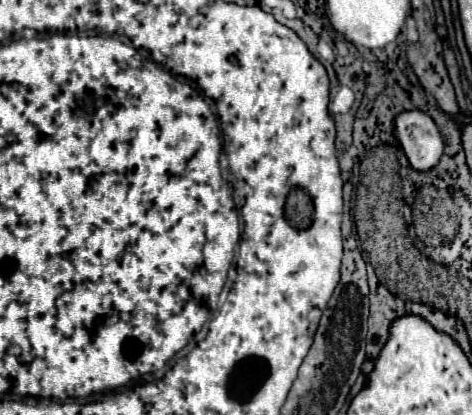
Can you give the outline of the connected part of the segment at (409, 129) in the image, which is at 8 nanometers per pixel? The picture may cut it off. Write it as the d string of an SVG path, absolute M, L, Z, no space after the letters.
M422 110L402 112L396 118L394 134L414 170L424 172L438 164L444 150L444 138L428 114Z

